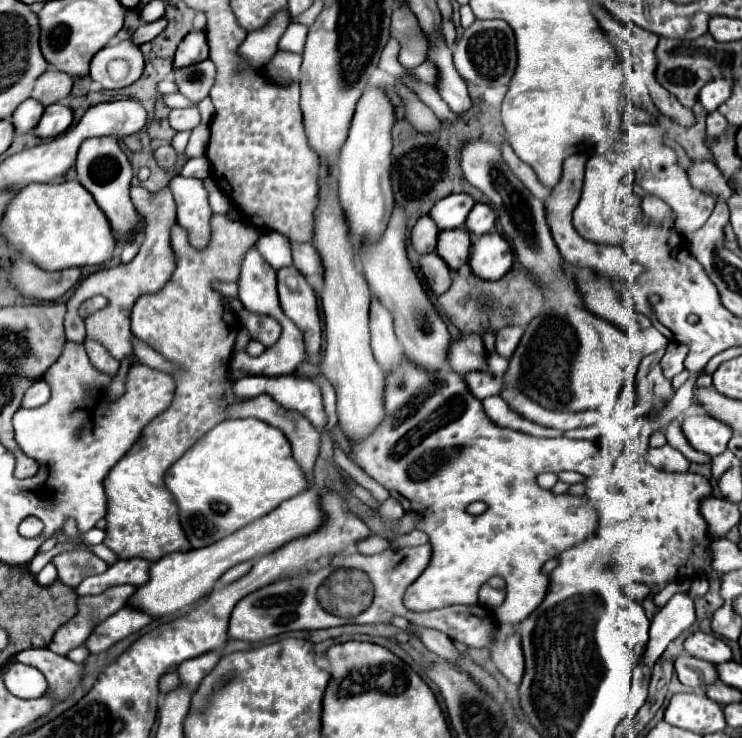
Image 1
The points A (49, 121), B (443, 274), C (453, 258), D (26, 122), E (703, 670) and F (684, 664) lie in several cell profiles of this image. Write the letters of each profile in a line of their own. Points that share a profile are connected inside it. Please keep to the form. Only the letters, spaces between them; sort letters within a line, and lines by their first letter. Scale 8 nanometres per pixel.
A
B
C
D
E F

